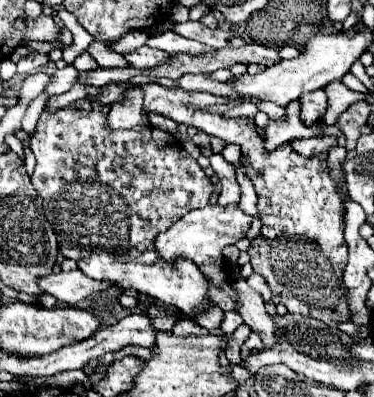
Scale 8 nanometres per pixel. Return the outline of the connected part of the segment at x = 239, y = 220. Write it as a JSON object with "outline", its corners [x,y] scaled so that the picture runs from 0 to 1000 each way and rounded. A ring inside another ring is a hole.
{"outline":[[[559,514],[553,524],[511,529],[495,539],[484,554],[473,554],[452,579],[430,584],[414,605],[420,635],[441,655],[463,655],[479,645],[500,645],[527,665],[527,675],[570,710],[570,715],[596,715],[607,705],[602,690],[602,650],[596,650],[596,625],[612,615],[628,615],[634,605],[655,599],[660,579],[671,574],[676,549],[660,544],[639,519],[591,519],[591,514]]]}

